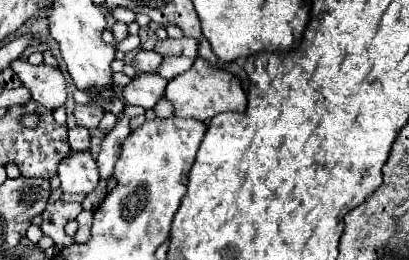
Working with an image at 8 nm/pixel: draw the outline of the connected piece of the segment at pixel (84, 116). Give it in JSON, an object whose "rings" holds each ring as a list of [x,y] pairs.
{"rings":[[[77,104],[75,106],[75,118],[77,118],[79,126],[95,130],[103,118],[103,110],[99,106],[93,106],[93,104],[85,104],[85,106]]]}

